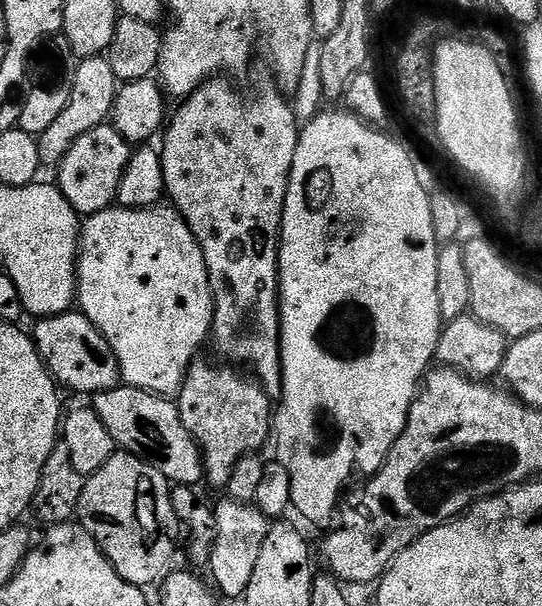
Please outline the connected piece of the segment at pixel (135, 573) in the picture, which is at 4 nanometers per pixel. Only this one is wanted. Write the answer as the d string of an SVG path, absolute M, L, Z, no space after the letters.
M124 450L115 453L95 475L89 476L82 484L77 522L93 537L116 573L120 573L124 581L143 589L149 588L153 579L158 581L163 578L164 572L171 566L169 563L174 555L178 531L180 535L180 524L170 500L171 490L171 484L155 467Z

